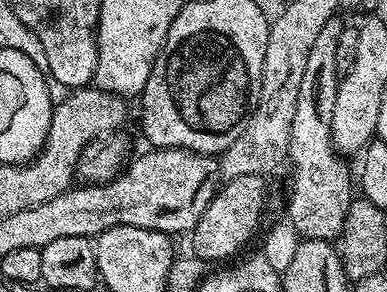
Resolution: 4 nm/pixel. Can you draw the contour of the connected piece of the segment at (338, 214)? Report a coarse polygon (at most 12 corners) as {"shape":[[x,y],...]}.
{"shape":[[343,28],[307,55],[291,123],[288,221],[336,242],[355,199],[331,114]]}

